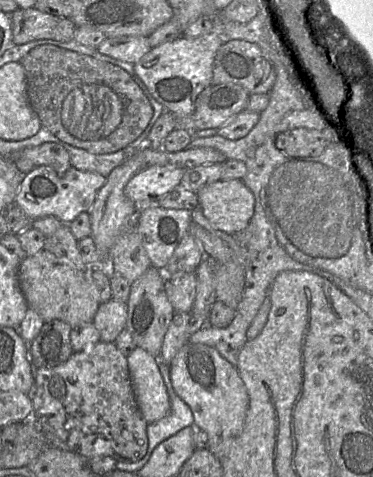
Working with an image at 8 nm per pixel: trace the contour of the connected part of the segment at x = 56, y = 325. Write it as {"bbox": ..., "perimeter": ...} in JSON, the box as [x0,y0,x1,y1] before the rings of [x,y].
{"bbox":[28,320,74,368],"perimeter":[[[62,320],[45,322],[39,334],[28,344],[30,362],[37,368],[54,367],[66,362],[74,353],[71,330],[72,327]]]}

